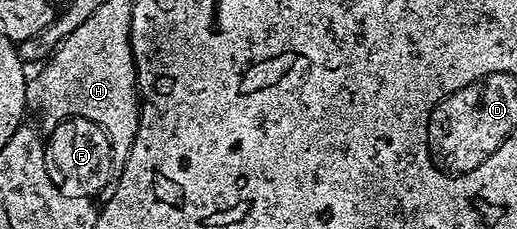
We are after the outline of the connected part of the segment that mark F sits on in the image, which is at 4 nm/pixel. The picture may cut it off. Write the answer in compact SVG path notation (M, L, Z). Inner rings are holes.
M78 116L61 120L54 127L44 143L45 169L48 171L49 179L64 197L95 198L106 185L107 165L110 165L110 139L106 131L98 123Z

